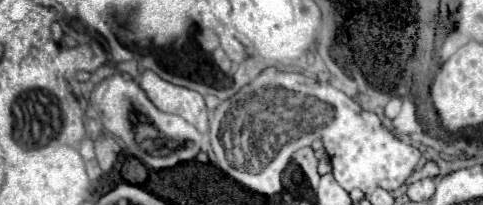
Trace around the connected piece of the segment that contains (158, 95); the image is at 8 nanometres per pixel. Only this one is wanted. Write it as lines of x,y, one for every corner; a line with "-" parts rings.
151,70
143,72
137,82
161,112
185,118
189,124
197,126
197,130
203,134
209,130
209,112
199,92
169,84

